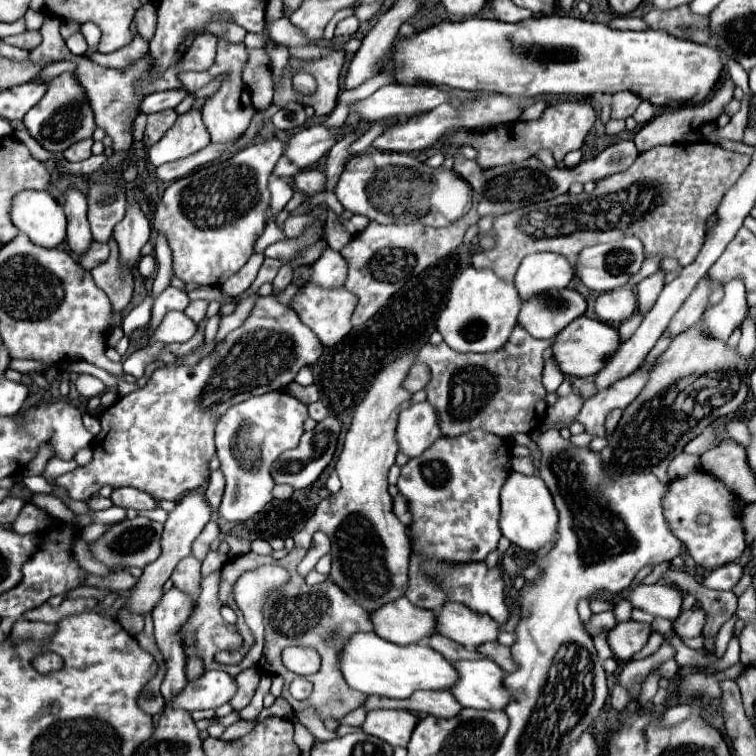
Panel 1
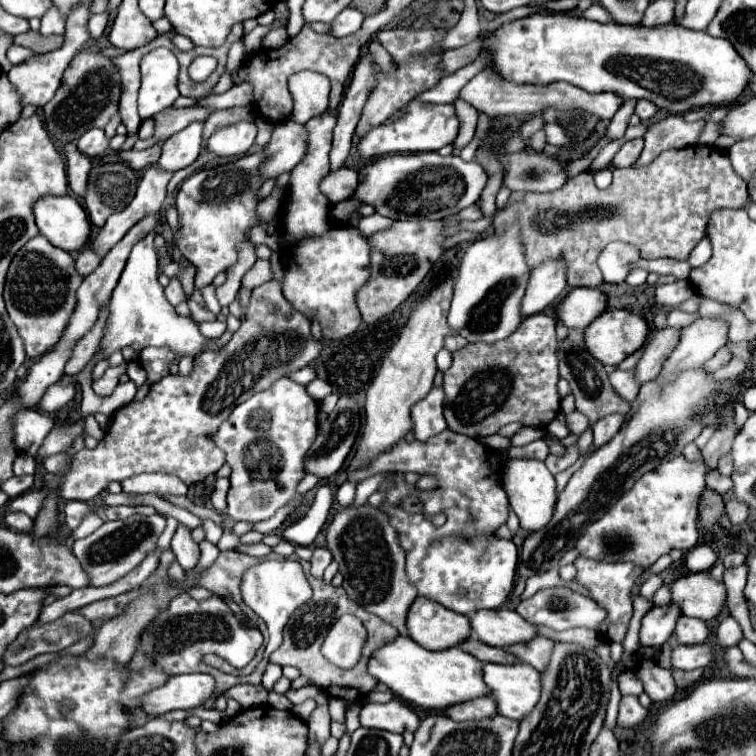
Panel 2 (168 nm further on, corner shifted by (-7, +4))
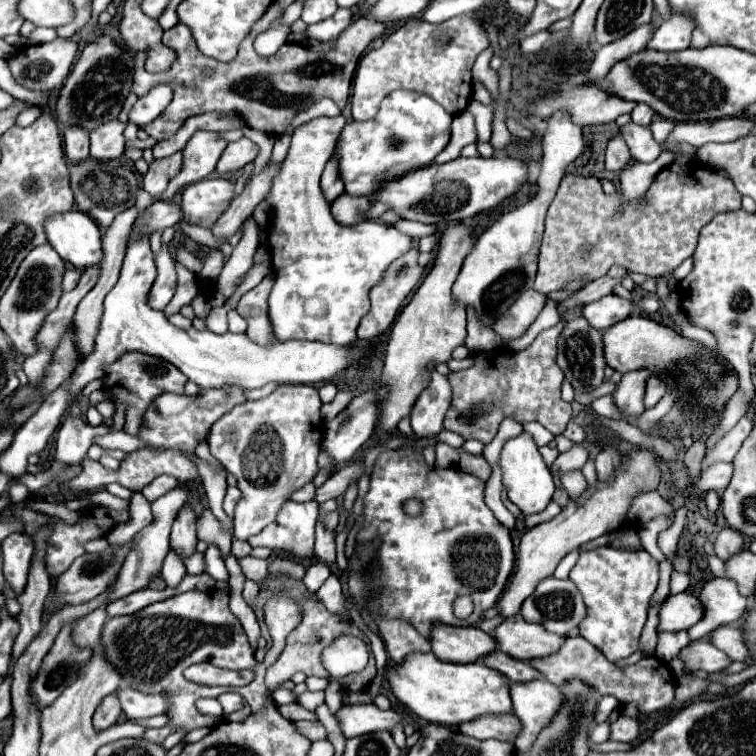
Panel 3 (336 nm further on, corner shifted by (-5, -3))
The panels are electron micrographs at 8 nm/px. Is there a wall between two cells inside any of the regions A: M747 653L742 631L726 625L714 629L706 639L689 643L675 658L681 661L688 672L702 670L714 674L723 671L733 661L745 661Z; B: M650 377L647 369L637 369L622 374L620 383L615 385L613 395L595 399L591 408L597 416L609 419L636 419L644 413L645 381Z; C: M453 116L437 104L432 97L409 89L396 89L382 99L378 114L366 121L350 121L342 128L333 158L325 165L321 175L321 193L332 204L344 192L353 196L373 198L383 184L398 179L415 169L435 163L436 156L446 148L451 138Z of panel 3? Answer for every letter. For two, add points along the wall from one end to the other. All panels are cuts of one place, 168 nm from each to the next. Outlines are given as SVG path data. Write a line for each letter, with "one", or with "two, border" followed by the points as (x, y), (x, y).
A: two, border (706, 639), (719, 648), (732, 661)
B: two, border (613, 395), (612, 402), (622, 418)
C: two, border (333, 158), (337, 161), (339, 178), (345, 191)

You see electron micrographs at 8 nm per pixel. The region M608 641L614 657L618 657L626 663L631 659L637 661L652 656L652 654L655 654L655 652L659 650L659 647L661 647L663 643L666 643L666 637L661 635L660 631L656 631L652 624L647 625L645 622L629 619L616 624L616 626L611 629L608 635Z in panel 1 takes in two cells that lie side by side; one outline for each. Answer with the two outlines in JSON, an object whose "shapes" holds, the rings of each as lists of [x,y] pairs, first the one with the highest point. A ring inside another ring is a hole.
{"shapes":[[[[632,619],[616,624],[608,635],[609,647],[614,657],[624,663],[630,661],[644,648],[653,631],[654,625]]],[[[653,631],[651,637],[647,641],[647,644],[638,654],[635,654],[632,657],[632,660],[637,661],[652,656],[652,654],[655,654],[655,652],[659,650],[659,647],[661,647],[663,643],[666,643],[666,637],[661,635],[660,631]]]]}

